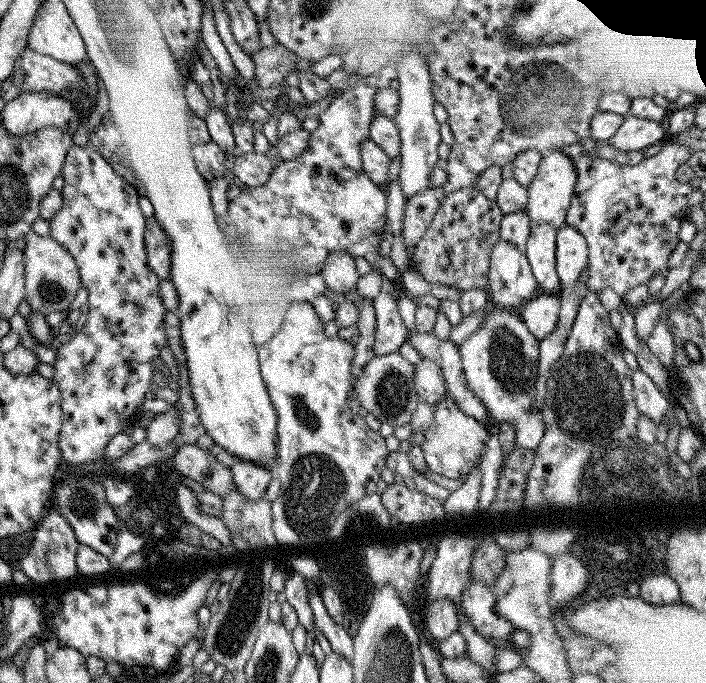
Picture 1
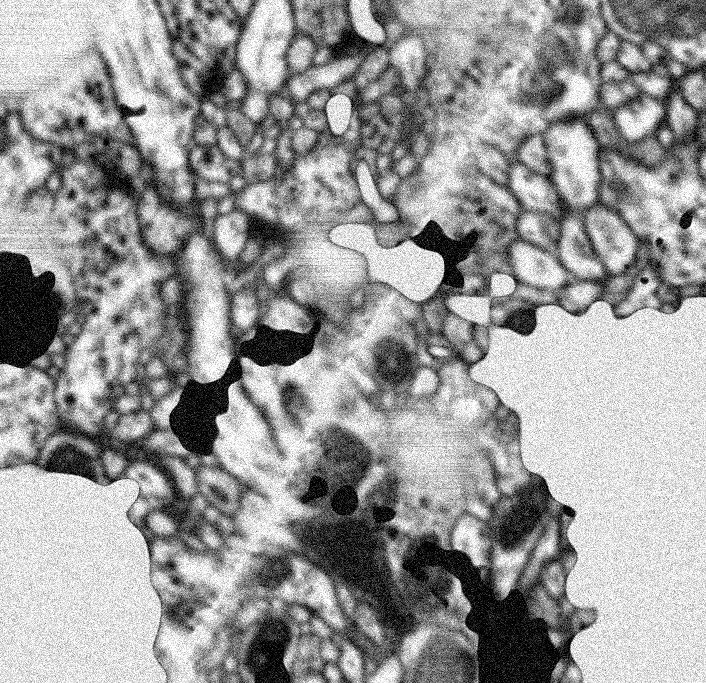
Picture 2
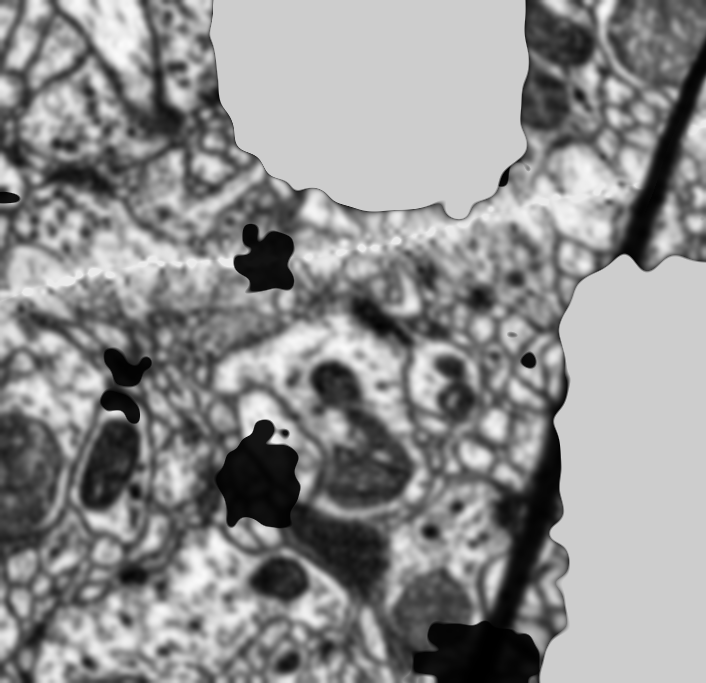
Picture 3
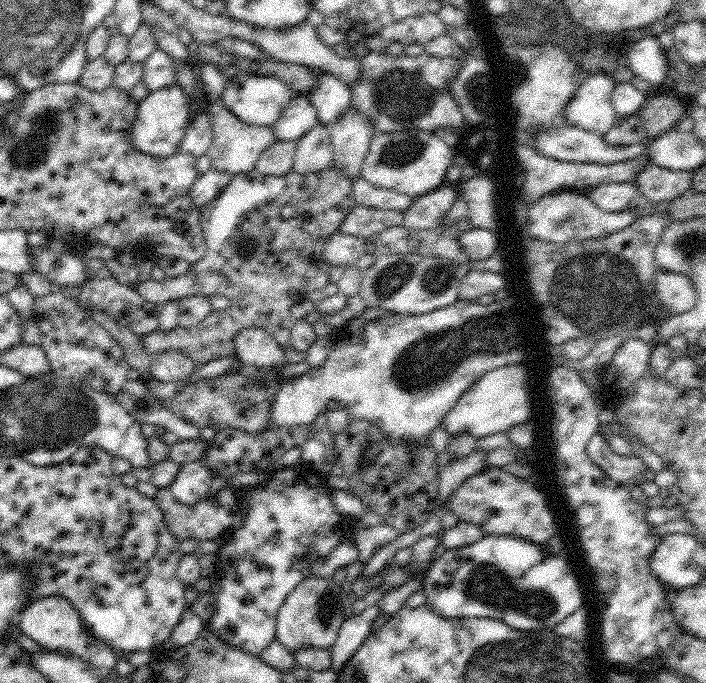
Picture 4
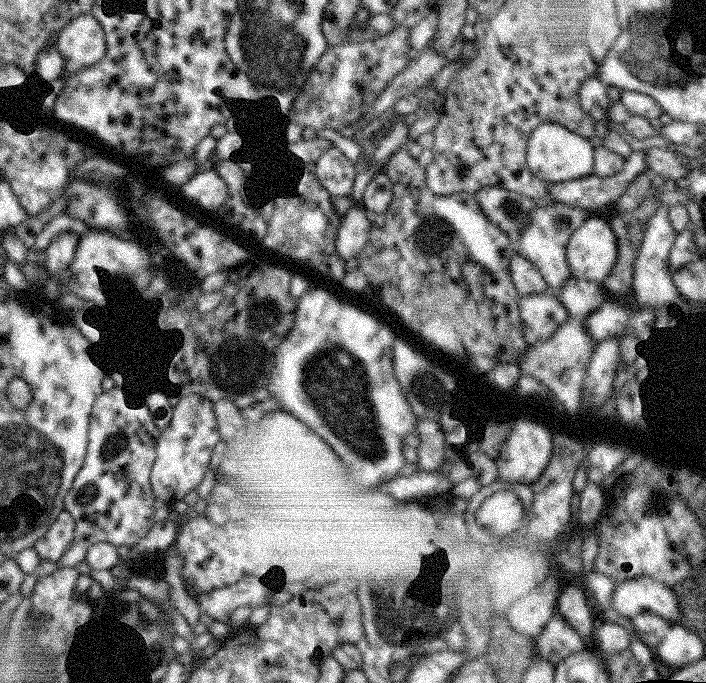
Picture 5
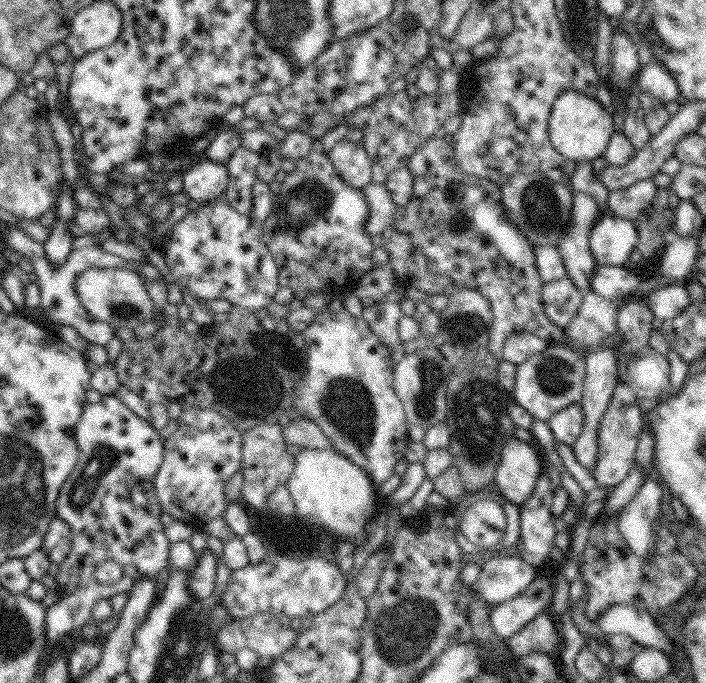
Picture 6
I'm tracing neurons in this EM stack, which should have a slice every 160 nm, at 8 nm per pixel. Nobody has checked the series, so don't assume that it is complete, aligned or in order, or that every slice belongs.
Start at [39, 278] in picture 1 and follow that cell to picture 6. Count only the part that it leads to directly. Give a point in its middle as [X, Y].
[118, 297]

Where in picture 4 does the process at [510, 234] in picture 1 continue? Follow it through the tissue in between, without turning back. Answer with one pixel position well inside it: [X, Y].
[277, 159]

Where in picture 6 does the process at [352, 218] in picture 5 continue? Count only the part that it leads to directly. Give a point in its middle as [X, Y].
[382, 210]

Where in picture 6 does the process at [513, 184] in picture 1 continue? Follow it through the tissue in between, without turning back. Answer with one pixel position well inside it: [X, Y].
[580, 265]

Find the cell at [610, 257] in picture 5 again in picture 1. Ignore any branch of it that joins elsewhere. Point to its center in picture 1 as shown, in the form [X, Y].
[572, 254]

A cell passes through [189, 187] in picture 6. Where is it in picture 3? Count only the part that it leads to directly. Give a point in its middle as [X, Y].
[211, 168]

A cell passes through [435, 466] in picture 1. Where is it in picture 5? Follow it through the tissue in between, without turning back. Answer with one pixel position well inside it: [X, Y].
[527, 452]

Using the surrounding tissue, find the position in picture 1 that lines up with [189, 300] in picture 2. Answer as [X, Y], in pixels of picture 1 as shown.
[207, 311]

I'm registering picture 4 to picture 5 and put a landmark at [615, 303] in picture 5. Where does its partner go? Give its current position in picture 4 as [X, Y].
[308, 69]

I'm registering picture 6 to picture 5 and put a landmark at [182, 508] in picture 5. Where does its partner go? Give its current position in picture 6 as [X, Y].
[192, 532]

